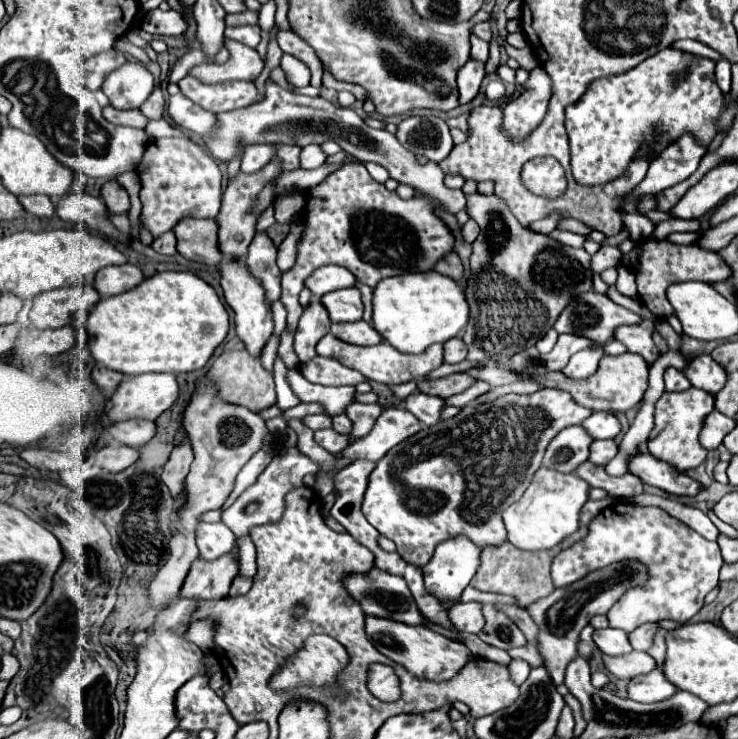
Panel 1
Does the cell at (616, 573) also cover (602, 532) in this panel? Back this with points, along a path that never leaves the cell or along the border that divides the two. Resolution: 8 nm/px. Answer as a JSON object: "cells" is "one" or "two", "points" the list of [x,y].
{"cells":"two","points":[[588,576],[589,574],[596,572],[597,570],[605,569],[607,566],[610,566],[611,564],[627,560],[634,560],[640,562],[643,566]]}

